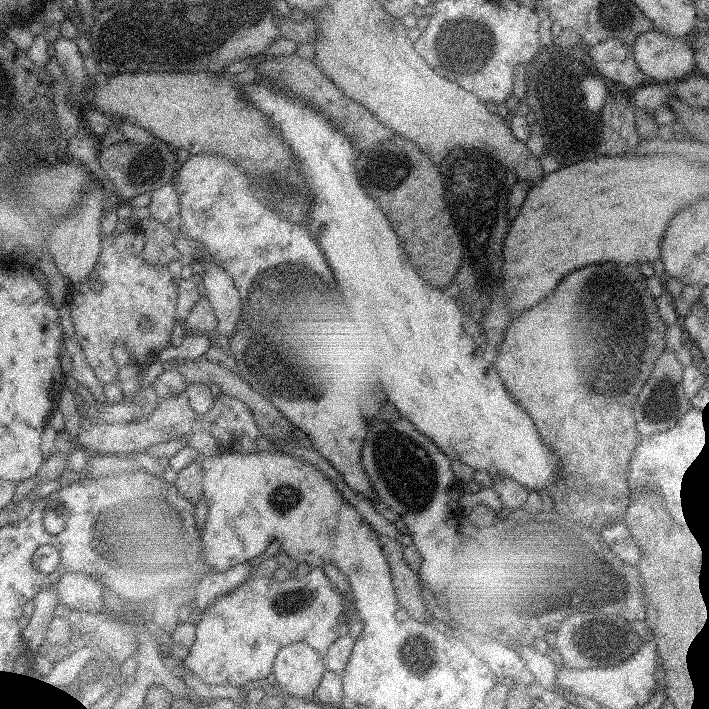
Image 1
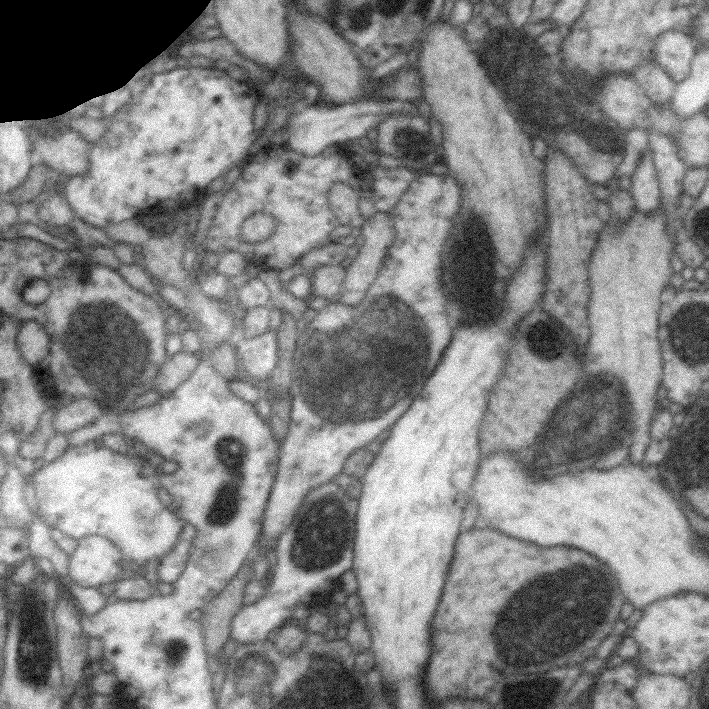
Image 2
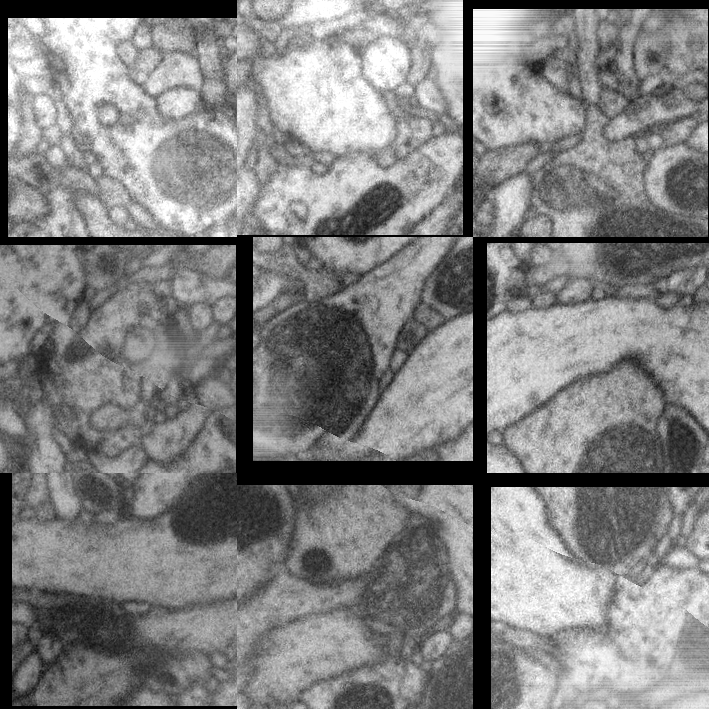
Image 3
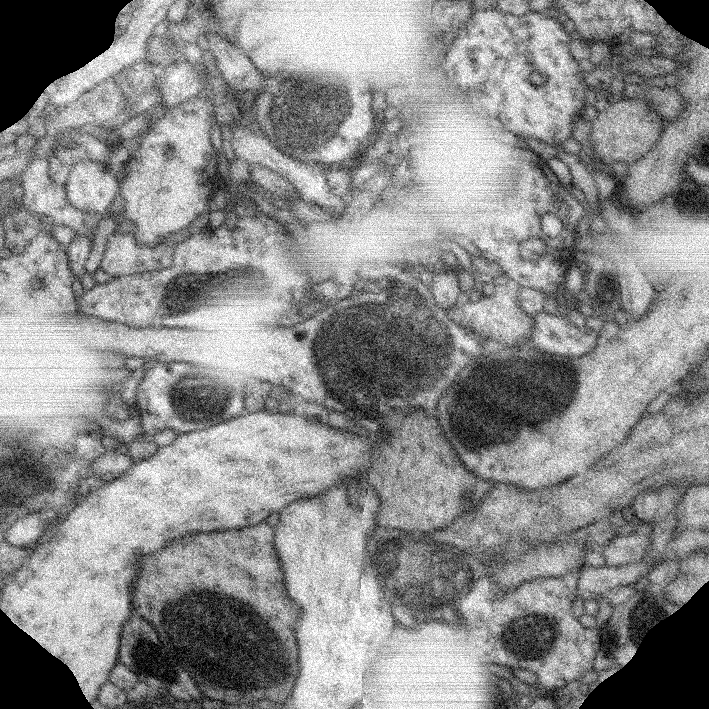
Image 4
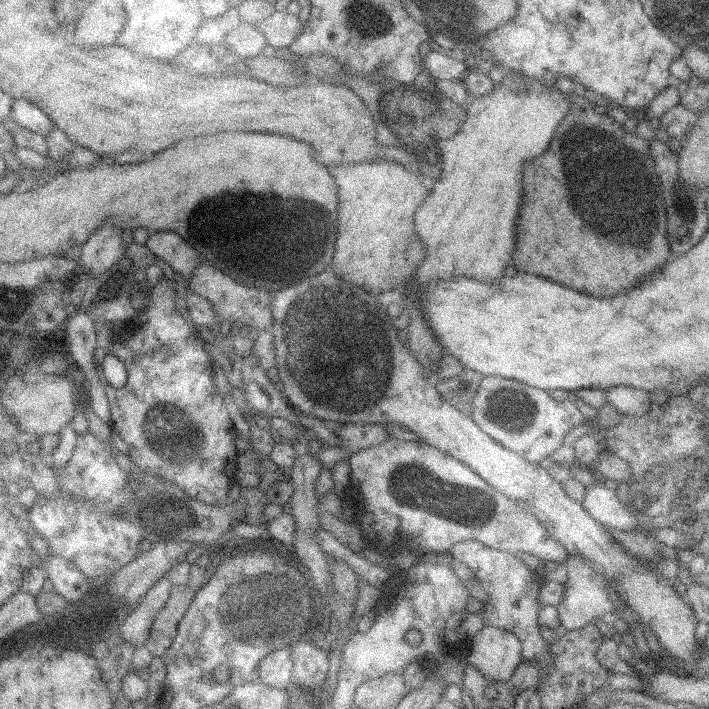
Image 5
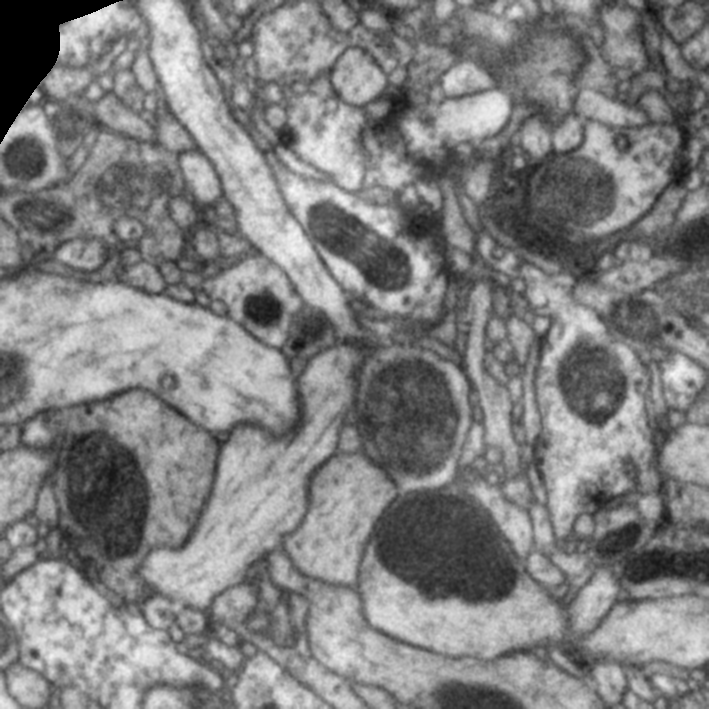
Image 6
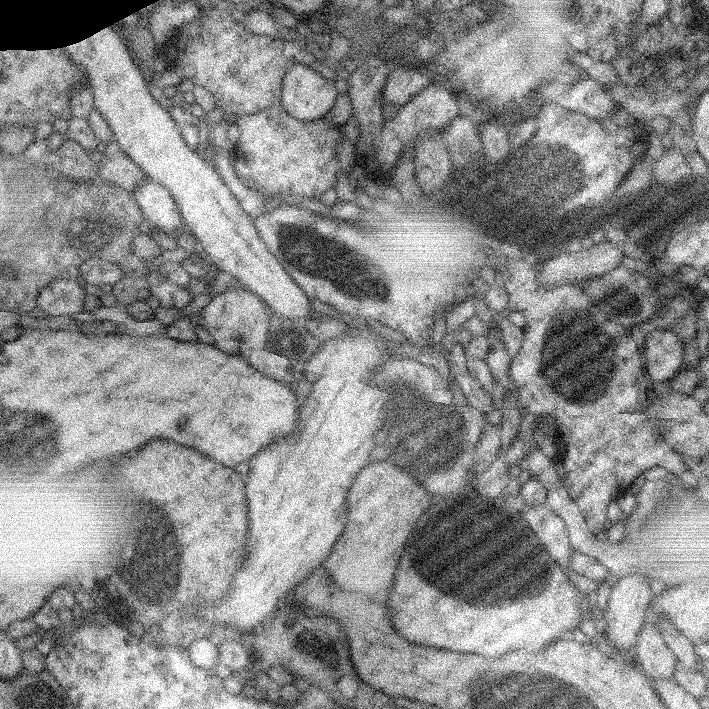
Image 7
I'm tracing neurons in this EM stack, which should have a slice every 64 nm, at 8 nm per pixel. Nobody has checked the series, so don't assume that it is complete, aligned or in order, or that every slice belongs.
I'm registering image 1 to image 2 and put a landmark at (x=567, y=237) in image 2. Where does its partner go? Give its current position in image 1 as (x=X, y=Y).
(x=313, y=97)

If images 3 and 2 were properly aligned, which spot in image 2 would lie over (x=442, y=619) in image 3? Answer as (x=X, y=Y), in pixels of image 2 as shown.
(x=638, y=442)

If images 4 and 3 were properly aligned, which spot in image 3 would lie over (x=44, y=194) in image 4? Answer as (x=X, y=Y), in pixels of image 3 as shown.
(x=424, y=33)

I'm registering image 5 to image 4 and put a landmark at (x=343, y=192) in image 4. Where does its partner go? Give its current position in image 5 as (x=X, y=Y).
(x=281, y=516)

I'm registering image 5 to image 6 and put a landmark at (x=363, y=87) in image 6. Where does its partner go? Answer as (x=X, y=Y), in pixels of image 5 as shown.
(x=487, y=648)

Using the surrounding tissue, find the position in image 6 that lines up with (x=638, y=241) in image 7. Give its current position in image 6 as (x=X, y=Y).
(x=667, y=266)

